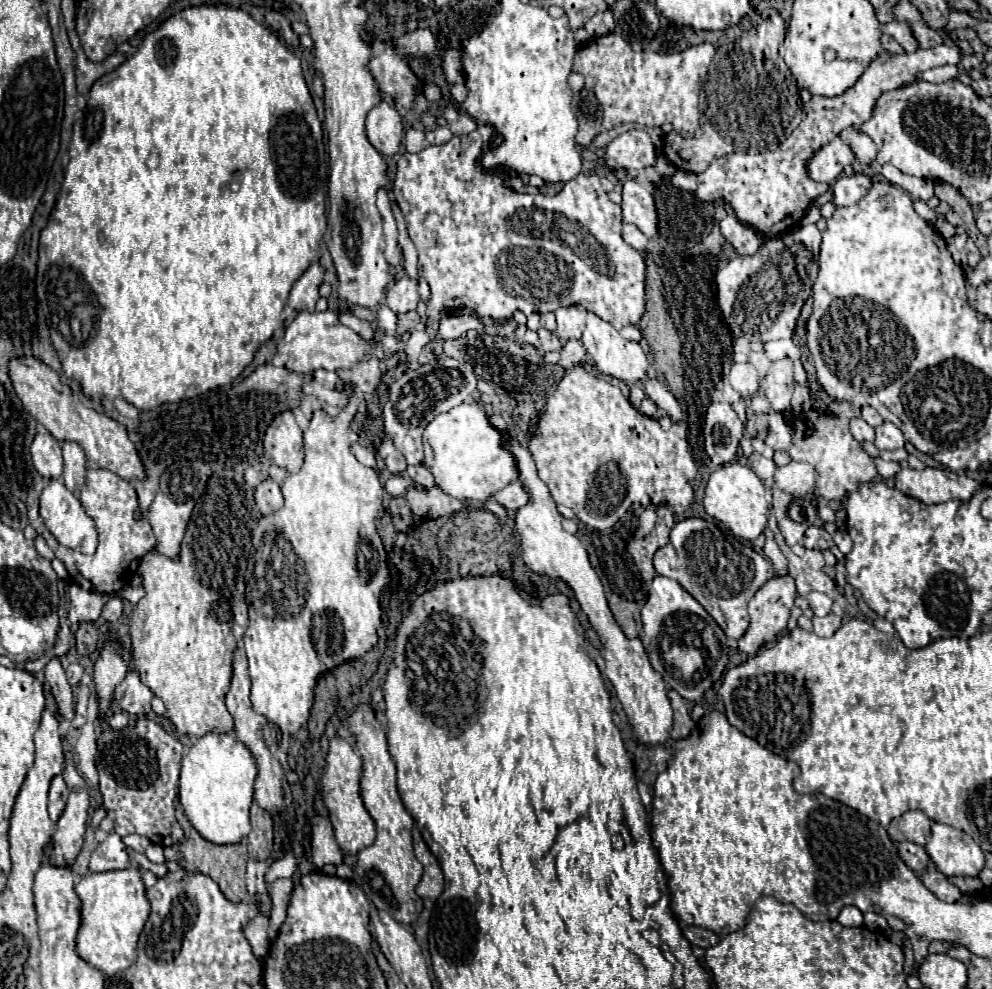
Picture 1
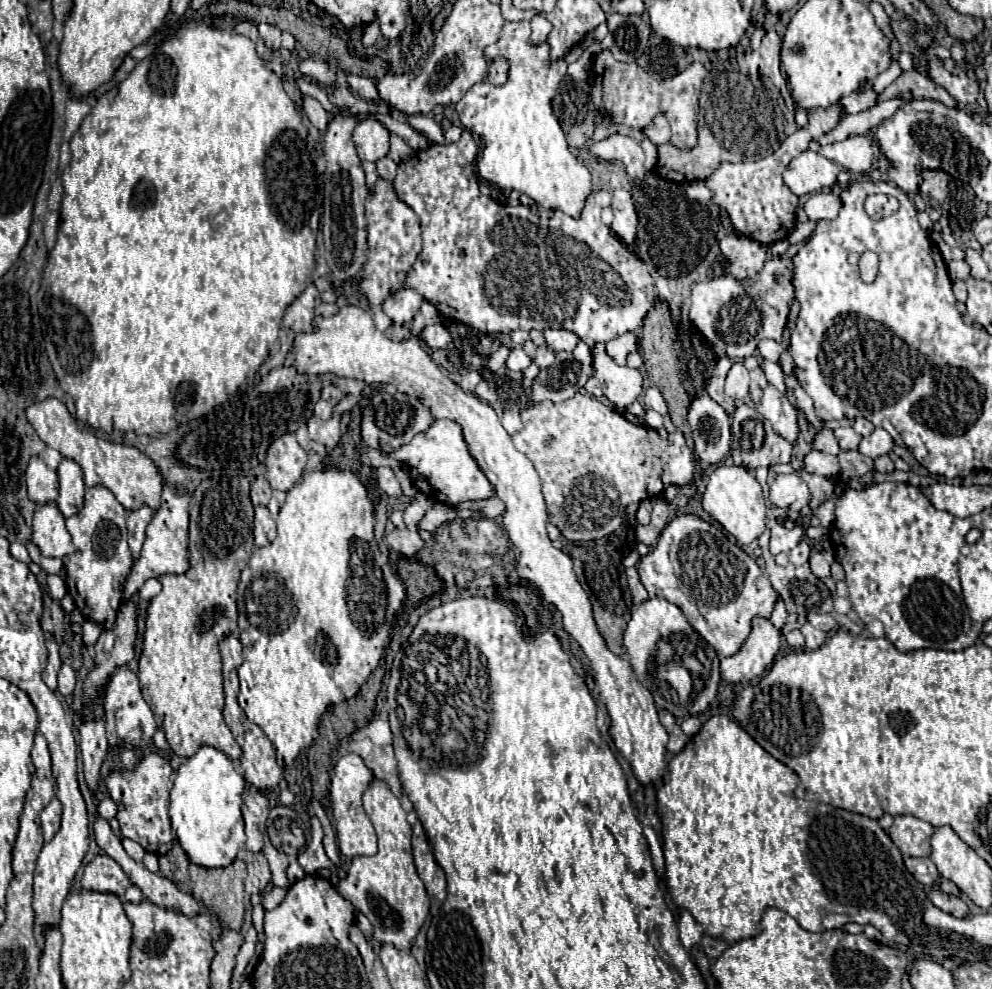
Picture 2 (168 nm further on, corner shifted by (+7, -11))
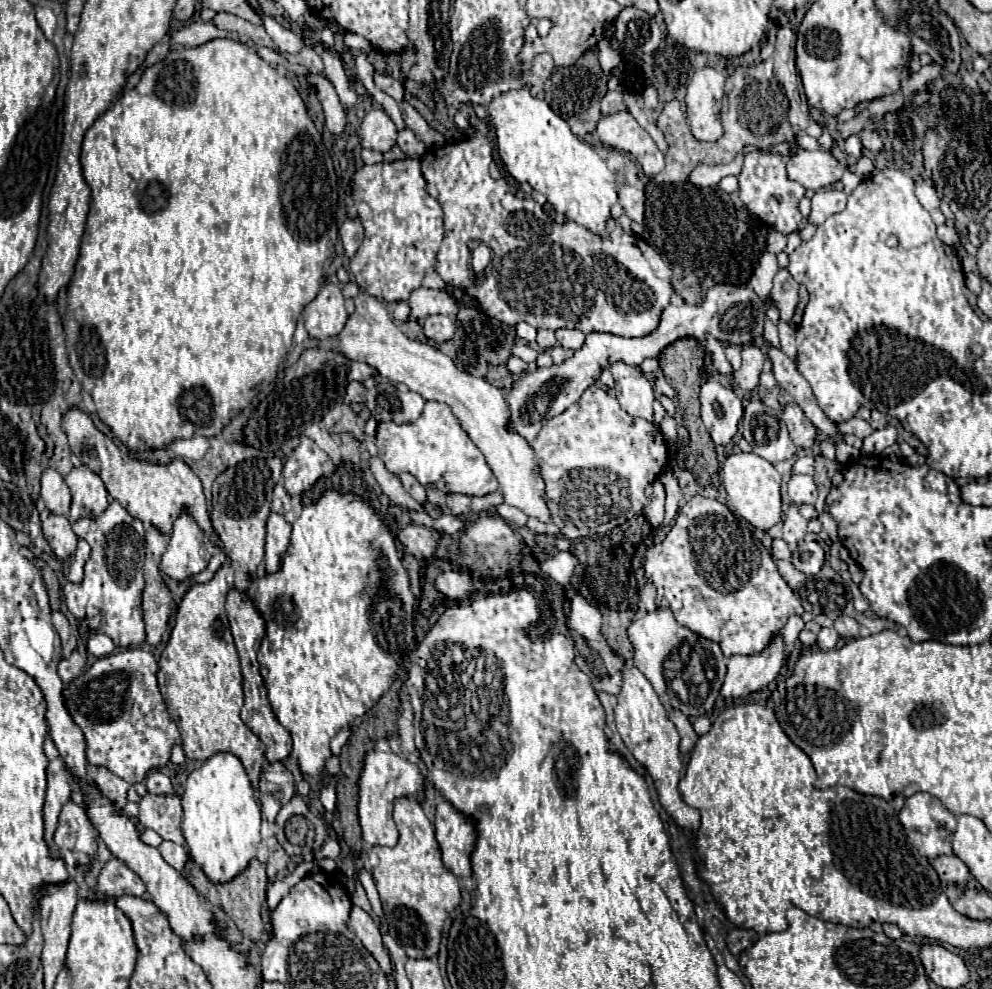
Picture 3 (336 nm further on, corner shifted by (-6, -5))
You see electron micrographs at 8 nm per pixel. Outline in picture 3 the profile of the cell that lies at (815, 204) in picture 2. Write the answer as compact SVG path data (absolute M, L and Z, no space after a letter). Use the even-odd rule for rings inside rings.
M820 189L812 197L812 211L808 215L808 223L822 225L830 215L840 213L846 207L846 195L840 189Z

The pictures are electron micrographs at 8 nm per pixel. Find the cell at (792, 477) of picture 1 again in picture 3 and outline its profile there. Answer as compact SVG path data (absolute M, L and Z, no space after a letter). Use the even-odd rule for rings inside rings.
M792 475L790 483L788 483L788 495L794 505L802 505L802 503L814 505L816 497L818 497L814 479L810 475Z

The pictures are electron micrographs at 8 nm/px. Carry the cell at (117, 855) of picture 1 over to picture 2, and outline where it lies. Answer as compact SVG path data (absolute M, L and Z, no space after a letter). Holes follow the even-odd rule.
M99 853L91 863L85 865L85 873L81 879L83 889L101 891L101 893L115 893L123 897L125 889L131 885L131 879L125 871L115 863L109 855Z

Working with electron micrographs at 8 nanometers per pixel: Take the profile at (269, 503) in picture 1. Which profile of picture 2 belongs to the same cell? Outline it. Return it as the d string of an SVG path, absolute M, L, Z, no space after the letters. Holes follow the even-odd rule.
M257 505L255 507L255 527L253 527L253 535L255 535L255 545L269 545L277 531L275 531L275 519L271 515L271 511L265 505Z

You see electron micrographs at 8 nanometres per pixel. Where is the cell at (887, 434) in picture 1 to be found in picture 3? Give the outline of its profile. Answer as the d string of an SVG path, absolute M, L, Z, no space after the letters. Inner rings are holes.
M888 425L888 427L884 427L884 429L878 429L878 431L874 431L870 437L866 437L866 439L862 441L862 453L878 455L878 453L882 453L886 447L894 445L896 439L898 439L896 427Z

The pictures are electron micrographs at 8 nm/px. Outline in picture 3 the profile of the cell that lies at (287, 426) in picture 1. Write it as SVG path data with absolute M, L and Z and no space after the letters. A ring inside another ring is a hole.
M302 439L284 463L284 487L288 495L304 493L312 489L320 477L332 475L334 469L336 465L332 463L332 459L312 439Z

